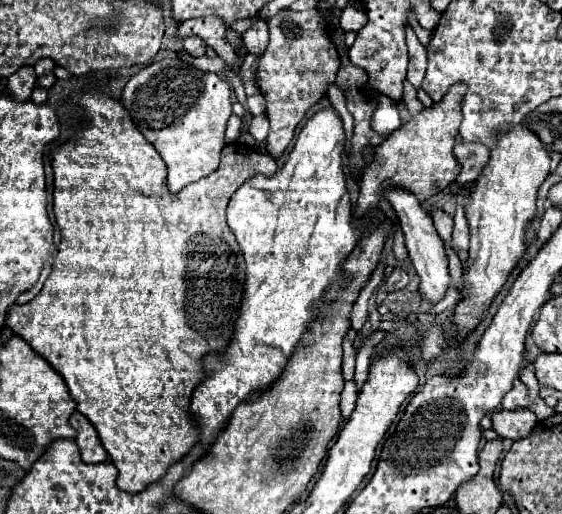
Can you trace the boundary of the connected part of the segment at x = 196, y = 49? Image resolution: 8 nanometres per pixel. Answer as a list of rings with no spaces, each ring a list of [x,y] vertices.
[[[188,36],[184,38],[184,50],[190,54],[190,56],[204,56],[206,52],[206,42],[200,38],[200,36]]]

